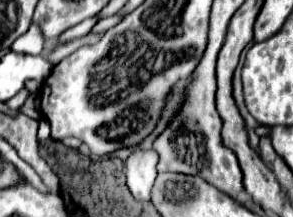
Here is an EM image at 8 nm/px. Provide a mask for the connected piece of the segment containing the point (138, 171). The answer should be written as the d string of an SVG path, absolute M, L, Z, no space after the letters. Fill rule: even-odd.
M135 149L135 153L125 161L127 187L137 201L151 201L151 189L157 179L157 159L155 151Z

